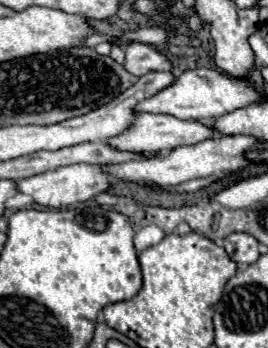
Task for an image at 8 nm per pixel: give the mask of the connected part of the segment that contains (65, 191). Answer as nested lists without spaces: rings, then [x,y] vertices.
[[[68,165],[68,167],[58,167],[52,171],[44,171],[26,179],[16,181],[16,189],[20,193],[30,195],[38,205],[44,207],[66,207],[78,201],[88,201],[96,193],[104,193],[110,187],[110,179],[102,173],[102,167],[98,165]]]

